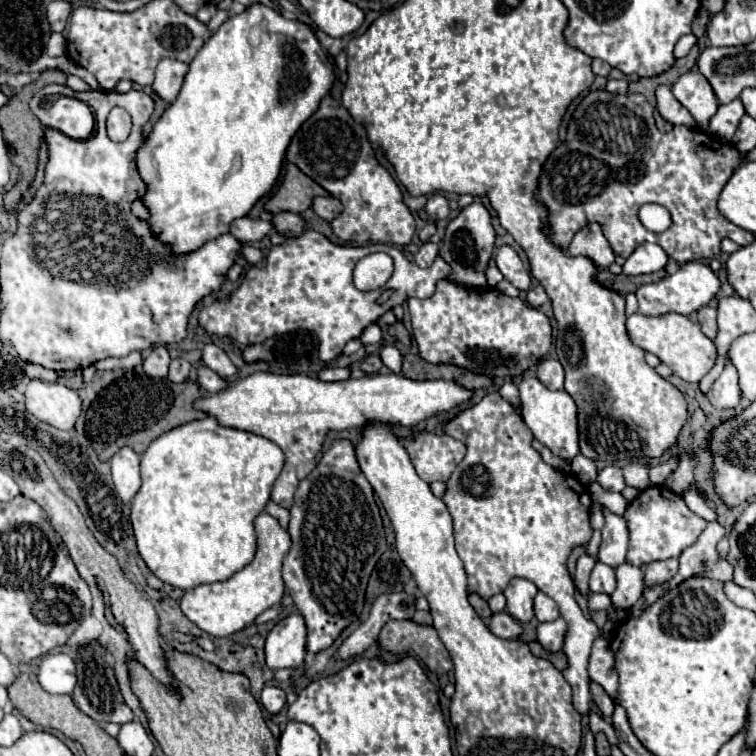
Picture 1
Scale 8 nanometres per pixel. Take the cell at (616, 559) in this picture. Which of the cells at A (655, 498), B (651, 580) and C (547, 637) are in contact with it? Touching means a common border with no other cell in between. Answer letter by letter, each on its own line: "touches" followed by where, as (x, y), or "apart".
A: touches (628, 536)
B: apart
C: apart

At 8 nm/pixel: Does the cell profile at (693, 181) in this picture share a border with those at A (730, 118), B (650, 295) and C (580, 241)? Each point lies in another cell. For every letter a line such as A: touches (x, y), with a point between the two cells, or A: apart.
A: touches (717, 137)
B: touches (693, 260)
C: touches (603, 232)

